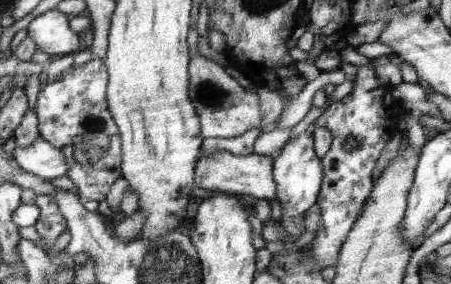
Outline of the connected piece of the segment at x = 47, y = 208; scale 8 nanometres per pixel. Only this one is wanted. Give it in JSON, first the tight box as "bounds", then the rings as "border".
{"bounds":[34,195,67,247],"border":[[[37,195],[35,205],[40,209],[40,218],[34,227],[42,243],[51,247],[56,237],[67,228],[67,219],[59,211],[59,205],[52,195]]]}

